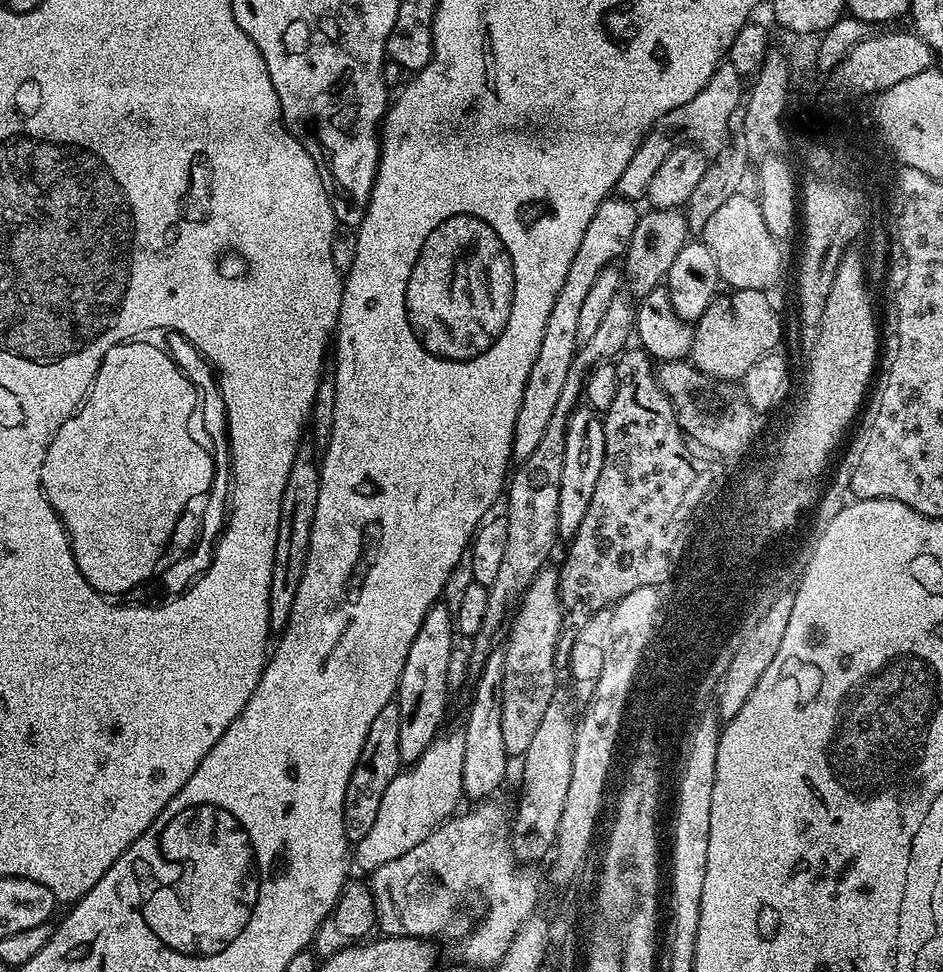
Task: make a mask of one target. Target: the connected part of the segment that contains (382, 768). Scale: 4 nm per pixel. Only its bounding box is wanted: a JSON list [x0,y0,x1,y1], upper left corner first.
[344,702,402,841]

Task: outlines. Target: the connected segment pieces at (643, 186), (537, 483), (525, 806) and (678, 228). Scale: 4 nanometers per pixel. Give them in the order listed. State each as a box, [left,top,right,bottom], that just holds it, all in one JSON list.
[[615,62,746,202],[468,291,636,670],[510,695,577,864],[622,208,689,298]]

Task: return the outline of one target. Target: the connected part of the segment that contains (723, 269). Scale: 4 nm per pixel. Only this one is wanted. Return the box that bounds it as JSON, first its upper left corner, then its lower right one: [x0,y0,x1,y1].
[702,194,780,290]

